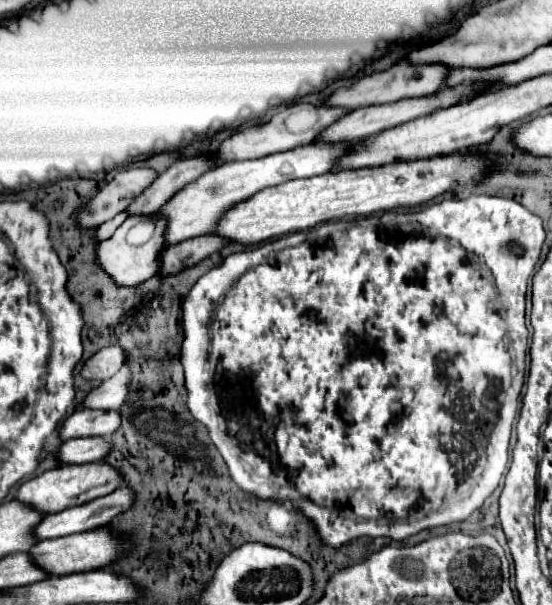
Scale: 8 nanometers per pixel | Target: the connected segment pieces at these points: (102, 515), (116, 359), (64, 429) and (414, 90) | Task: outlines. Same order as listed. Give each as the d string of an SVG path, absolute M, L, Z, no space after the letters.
M118 489L110 495L98 497L78 507L64 509L54 515L46 515L34 529L34 537L42 539L56 539L66 537L82 531L92 531L96 527L106 525L112 517L126 511L134 501L134 493L130 489Z
M106 347L94 353L84 365L80 375L88 381L106 381L122 367L124 351L120 347Z
M82 409L74 411L70 417L62 421L58 427L58 437L62 441L76 439L76 437L108 437L120 425L118 411L92 411Z
M396 63L386 71L380 73L372 73L366 75L362 79L358 79L356 83L348 85L348 87L340 87L336 89L326 101L324 107L328 109L360 109L360 107L370 107L370 105L386 105L386 103L394 103L406 97L422 97L426 93L436 93L444 81L448 73L448 67L442 63L432 63L432 65L408 65L408 63Z

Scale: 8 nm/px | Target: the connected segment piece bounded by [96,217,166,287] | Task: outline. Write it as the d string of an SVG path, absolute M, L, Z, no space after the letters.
M128 217L120 227L118 231L106 239L106 241L100 241L98 243L98 249L96 249L96 255L98 255L98 265L102 265L102 271L120 287L136 287L140 283L144 283L146 279L154 277L160 269L160 259L158 259L158 253L164 249L164 221L160 221L156 225L156 231L154 235L150 237L150 241L146 241L144 245L128 245L126 243L126 233L132 225L136 225L138 219L144 219L144 217Z

